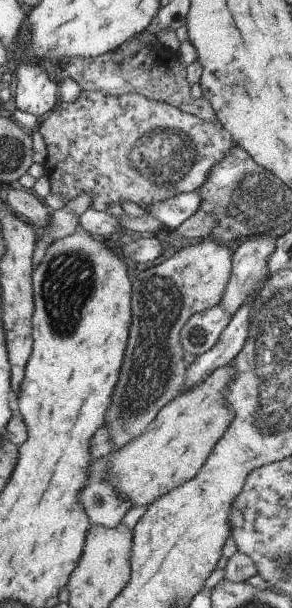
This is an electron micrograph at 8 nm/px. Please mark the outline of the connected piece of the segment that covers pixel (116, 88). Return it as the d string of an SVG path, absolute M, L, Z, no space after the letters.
M126 40L121 46L112 52L104 52L96 58L68 58L64 62L64 70L81 90L100 91L103 95L122 96L122 94L136 93L150 100L173 105L178 110L196 116L204 122L216 122L216 114L210 106L208 100L201 96L192 98L189 93L189 84L186 82L186 72L184 62L179 59L176 52L160 48L157 43L146 46L144 51L138 50L131 56L126 56L119 62L112 61L112 54L122 50L130 40Z

